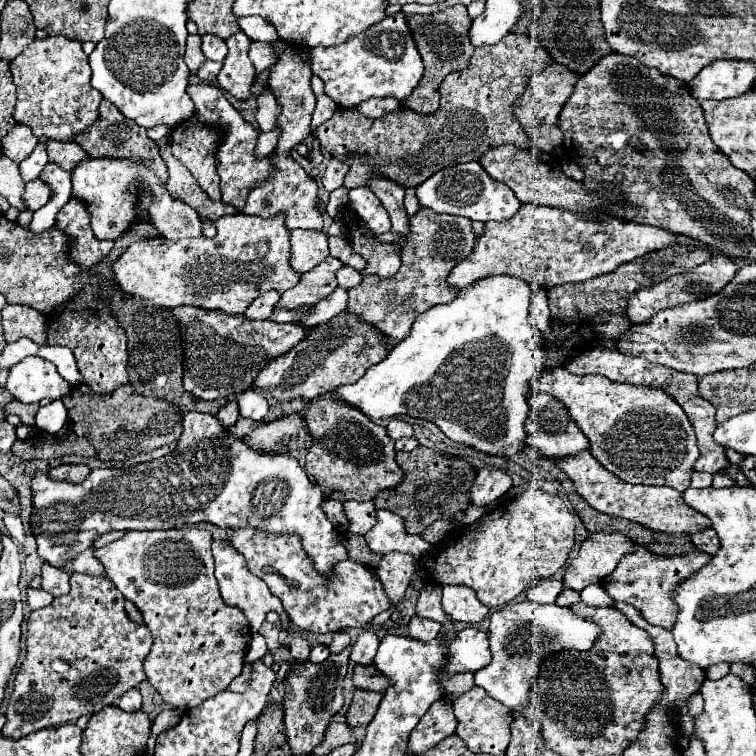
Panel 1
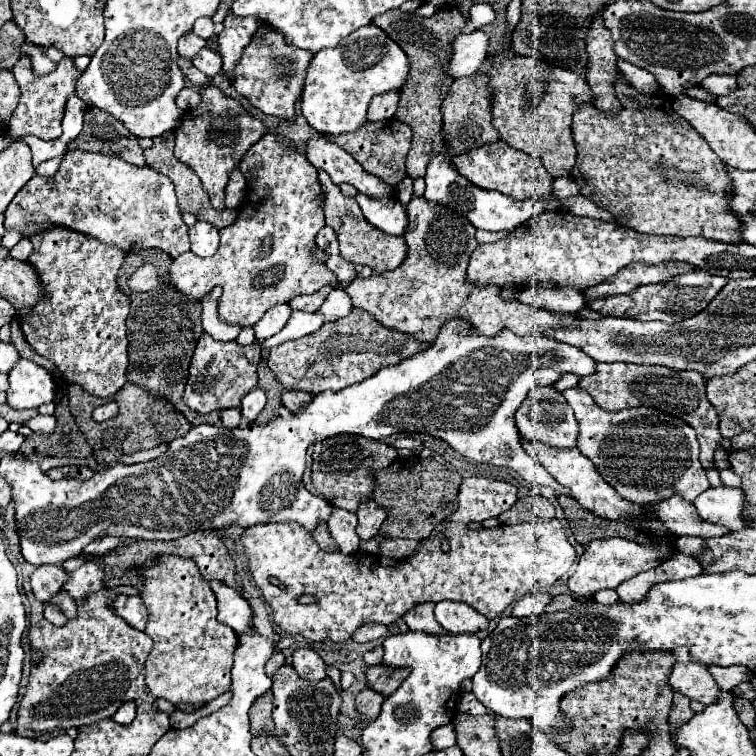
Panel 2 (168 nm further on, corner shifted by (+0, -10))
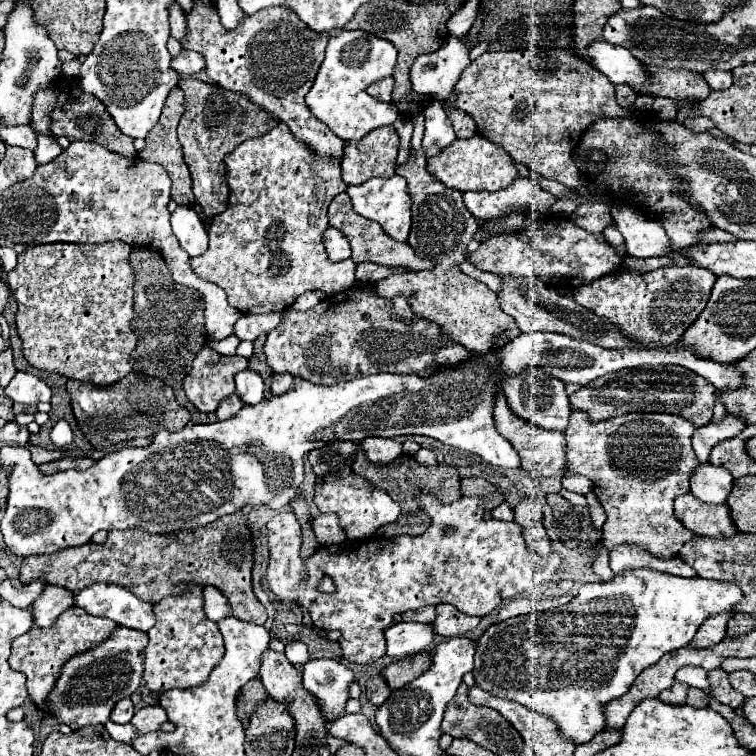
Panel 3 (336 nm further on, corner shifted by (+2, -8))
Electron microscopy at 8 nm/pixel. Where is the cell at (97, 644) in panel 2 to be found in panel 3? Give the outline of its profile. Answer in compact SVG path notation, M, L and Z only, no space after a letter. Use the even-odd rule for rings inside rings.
M119 626L117 632L105 640L105 644L83 652L83 656L73 656L73 660L69 660L61 672L53 692L49 694L49 714L73 730L89 724L105 724L111 716L111 708L119 700L129 698L139 688L145 646L147 634Z

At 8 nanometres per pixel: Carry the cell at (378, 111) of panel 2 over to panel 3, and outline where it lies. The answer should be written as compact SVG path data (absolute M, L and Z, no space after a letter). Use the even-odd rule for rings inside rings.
M381 78L377 82L373 82L369 88L367 88L367 94L373 96L373 98L379 98L383 102L391 102L391 88L393 88L393 78Z

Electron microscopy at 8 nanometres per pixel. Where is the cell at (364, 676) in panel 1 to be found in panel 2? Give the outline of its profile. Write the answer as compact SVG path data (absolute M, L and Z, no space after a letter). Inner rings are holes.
M383 664L369 666L365 672L367 688L371 688L383 696L389 696L391 692L395 692L401 686L401 682L407 678L407 674L409 674L407 668L387 668Z

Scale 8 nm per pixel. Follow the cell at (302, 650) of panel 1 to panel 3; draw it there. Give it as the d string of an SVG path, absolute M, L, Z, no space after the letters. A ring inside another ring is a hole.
M309 660L303 664L303 686L315 696L325 722L333 722L345 712L349 686L355 682L353 672L337 660Z

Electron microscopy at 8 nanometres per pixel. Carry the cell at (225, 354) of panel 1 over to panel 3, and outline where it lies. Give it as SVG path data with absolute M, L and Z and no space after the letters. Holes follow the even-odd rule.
M203 346L183 380L185 396L199 412L215 412L221 400L235 394L233 376L245 370L245 366L247 358L221 356L209 346Z

